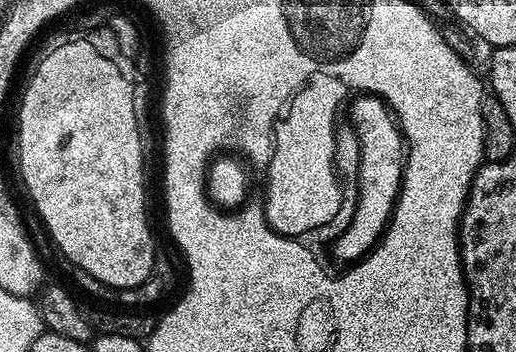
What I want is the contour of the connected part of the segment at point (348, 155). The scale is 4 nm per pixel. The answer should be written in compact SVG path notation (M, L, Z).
M316 67L314 74L305 79L306 86L291 99L282 122L274 129L274 154L270 157L270 166L264 169L268 223L280 235L295 239L305 238L305 233L314 233L333 221L338 231L356 227L358 205L362 205L362 133L358 133L358 121L354 121L354 105L358 105L358 101L378 101L378 105L386 109L386 115L392 115L390 125L394 125L394 133L398 133L403 150L412 147L406 134L406 121L402 121L398 105L394 105L386 93L352 89L342 79L342 73L332 73L332 70L321 67Z

